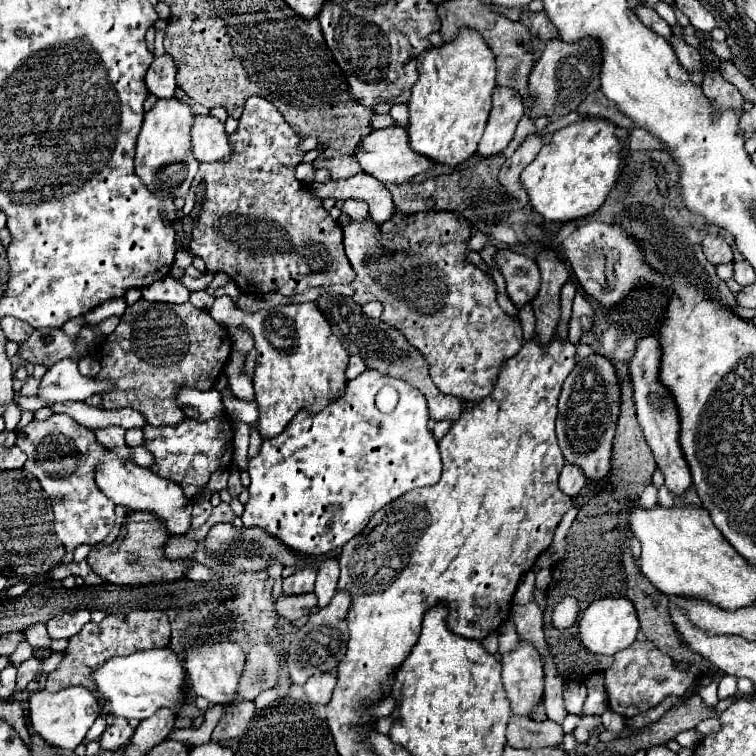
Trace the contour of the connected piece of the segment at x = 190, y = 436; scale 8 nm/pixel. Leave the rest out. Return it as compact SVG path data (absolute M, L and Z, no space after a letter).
M187 418L183 420L183 424L171 428L145 426L143 434L147 440L147 450L155 456L155 464L151 466L151 470L161 478L177 482L187 498L193 498L195 492L209 482L211 474L215 470L227 468L233 458L233 430L231 426L223 426L223 420L195 422L193 418Z

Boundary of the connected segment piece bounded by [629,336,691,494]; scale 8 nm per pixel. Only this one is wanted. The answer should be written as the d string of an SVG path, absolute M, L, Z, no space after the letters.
M647 336L637 342L635 356L629 362L629 372L633 380L633 400L637 406L637 420L641 426L641 432L645 436L647 446L651 448L657 466L661 468L665 476L665 484L673 494L683 494L691 484L691 470L687 466L687 460L683 458L683 450L679 444L679 410L675 406L675 398L669 392L667 386L659 380L659 368L661 368L661 346L655 336Z

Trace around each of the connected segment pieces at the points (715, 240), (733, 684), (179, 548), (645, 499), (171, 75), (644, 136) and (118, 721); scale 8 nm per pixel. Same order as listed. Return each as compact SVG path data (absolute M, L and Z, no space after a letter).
M707 236L701 246L703 246L705 258L707 258L713 266L733 262L733 252L731 252L729 244L727 244L721 236Z
M723 676L719 682L719 698L727 698L737 694L737 678L735 676Z
M171 536L167 540L167 544L163 546L163 552L167 556L167 560L185 560L187 556L191 558L195 552L197 544L189 538L189 536Z
M653 482L643 488L643 492L641 492L641 504L645 508L651 508L651 506L657 504L657 486Z
M169 54L163 56L155 56L155 60L151 62L147 74L145 74L145 86L151 94L155 94L157 98L175 98L175 90L177 90L177 64Z
M634 128L630 131L628 147L631 151L667 150L667 147L659 139L640 128Z
M113 718L113 724L105 728L105 732L99 738L99 744L103 750L117 750L119 746L125 746L133 736L133 728L125 718Z

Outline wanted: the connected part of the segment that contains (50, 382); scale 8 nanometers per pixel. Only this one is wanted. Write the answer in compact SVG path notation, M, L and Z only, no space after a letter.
M69 356L47 368L43 378L39 380L37 398L55 404L65 400L85 400L91 394L101 394L103 390L111 390L109 384L95 382L89 376L81 376L78 362L79 359Z

